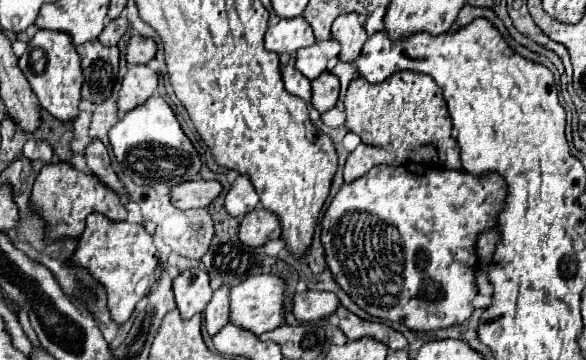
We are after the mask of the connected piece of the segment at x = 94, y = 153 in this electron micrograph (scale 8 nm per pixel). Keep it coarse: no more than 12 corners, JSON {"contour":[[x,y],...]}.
{"contour":[[98,138],[86,146],[86,164],[114,192],[124,186],[110,166],[106,146]]}

